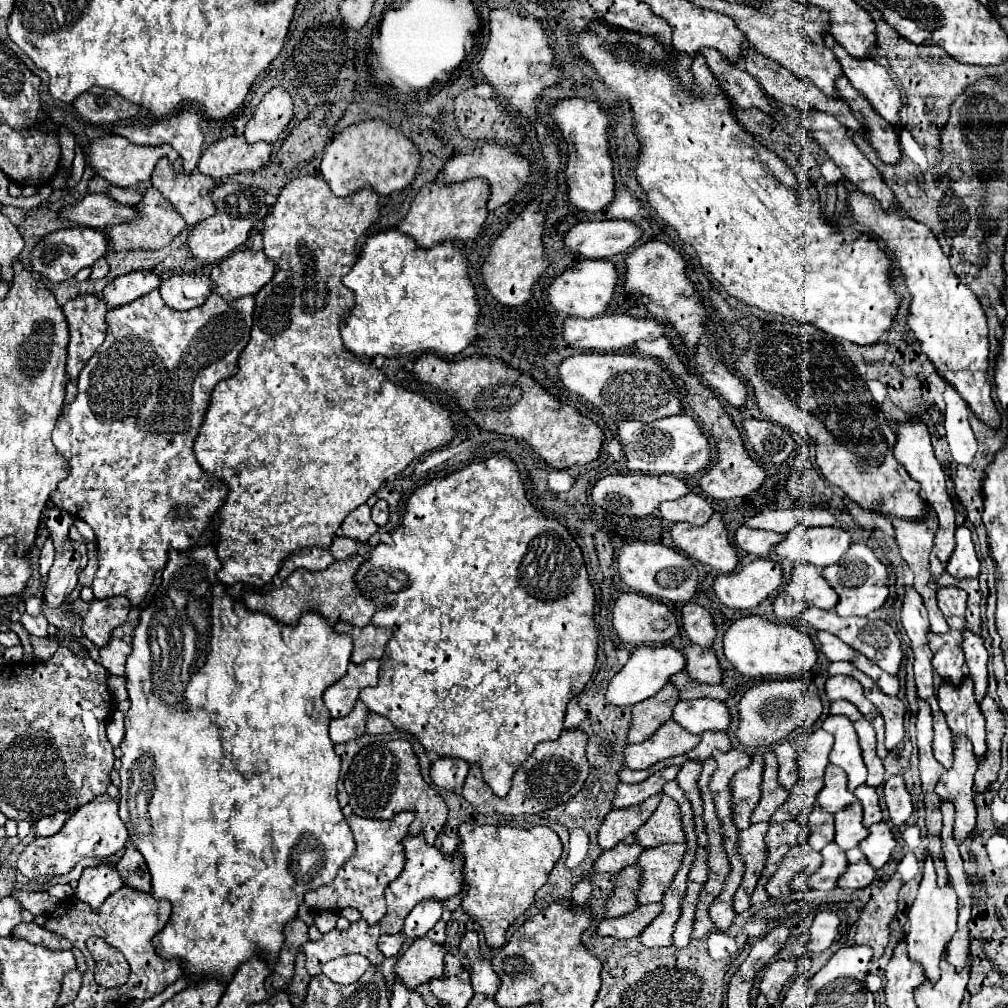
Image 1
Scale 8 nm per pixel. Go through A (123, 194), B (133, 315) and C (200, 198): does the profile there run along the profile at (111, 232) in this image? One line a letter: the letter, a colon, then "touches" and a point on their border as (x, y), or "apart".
A: touches (140, 198)
B: apart
C: touches (169, 202)

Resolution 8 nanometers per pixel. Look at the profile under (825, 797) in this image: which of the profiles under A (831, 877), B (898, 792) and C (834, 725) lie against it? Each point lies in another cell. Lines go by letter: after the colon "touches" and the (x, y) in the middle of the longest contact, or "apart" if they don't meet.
A: apart
B: apart
C: touches (845, 774)

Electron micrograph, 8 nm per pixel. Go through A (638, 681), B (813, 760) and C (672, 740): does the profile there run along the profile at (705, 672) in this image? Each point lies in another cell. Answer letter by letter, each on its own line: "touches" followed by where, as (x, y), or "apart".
A: touches (684, 659)
B: apart
C: apart

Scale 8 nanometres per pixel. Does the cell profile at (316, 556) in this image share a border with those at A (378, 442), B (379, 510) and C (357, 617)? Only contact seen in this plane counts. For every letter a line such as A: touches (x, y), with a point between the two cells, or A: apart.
A: touches (300, 550)
B: apart
C: touches (309, 570)

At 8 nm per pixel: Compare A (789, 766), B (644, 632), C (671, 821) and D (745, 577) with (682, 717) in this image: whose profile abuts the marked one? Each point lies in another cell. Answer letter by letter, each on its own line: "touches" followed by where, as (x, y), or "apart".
A: apart
B: apart
C: apart
D: apart

